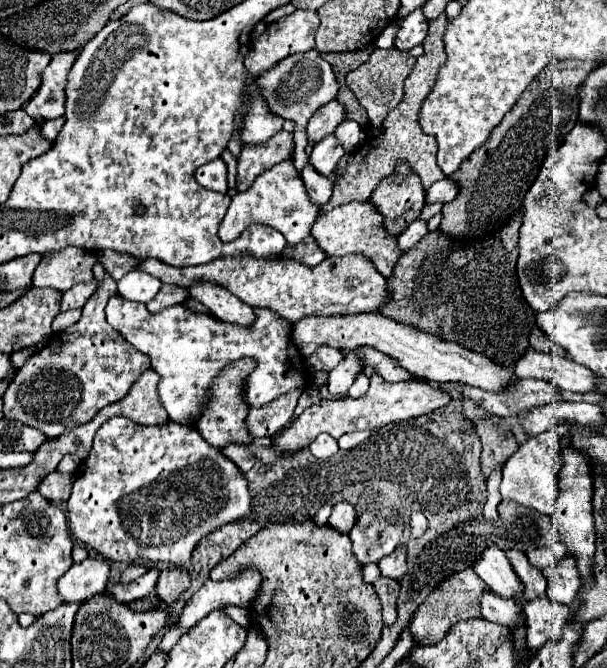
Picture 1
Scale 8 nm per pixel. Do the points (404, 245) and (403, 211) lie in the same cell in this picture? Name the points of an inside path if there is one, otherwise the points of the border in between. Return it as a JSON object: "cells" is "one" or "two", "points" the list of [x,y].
{"cells":"two","points":[[397,237],[407,230],[410,223],[418,219]]}

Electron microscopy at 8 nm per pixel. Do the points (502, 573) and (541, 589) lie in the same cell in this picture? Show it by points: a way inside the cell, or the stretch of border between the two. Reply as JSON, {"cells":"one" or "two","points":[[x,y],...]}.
{"cells":"two","points":[[507,551],[507,558],[524,588],[521,597]]}

